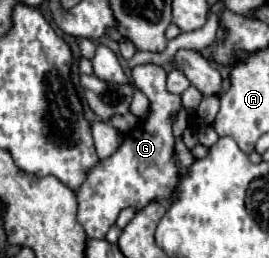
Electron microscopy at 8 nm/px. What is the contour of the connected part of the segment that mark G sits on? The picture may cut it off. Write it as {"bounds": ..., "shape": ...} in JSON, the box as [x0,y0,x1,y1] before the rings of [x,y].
{"bounds":[76,64,180,238],"shape":[[[142,64],[142,66],[134,66],[132,68],[132,78],[134,82],[140,82],[140,90],[148,96],[150,100],[150,114],[146,116],[146,120],[142,120],[132,132],[128,132],[124,136],[124,142],[120,144],[120,148],[106,160],[100,160],[90,172],[86,182],[82,184],[82,188],[76,192],[78,198],[78,222],[82,224],[82,228],[86,230],[86,234],[90,238],[104,238],[106,232],[110,230],[110,226],[116,222],[120,210],[132,206],[136,210],[142,210],[146,204],[150,204],[152,200],[164,200],[164,198],[172,198],[172,190],[176,188],[176,178],[178,178],[178,164],[174,158],[174,136],[172,136],[172,114],[180,110],[180,96],[170,94],[166,90],[166,72],[156,66],[156,64]]]}

